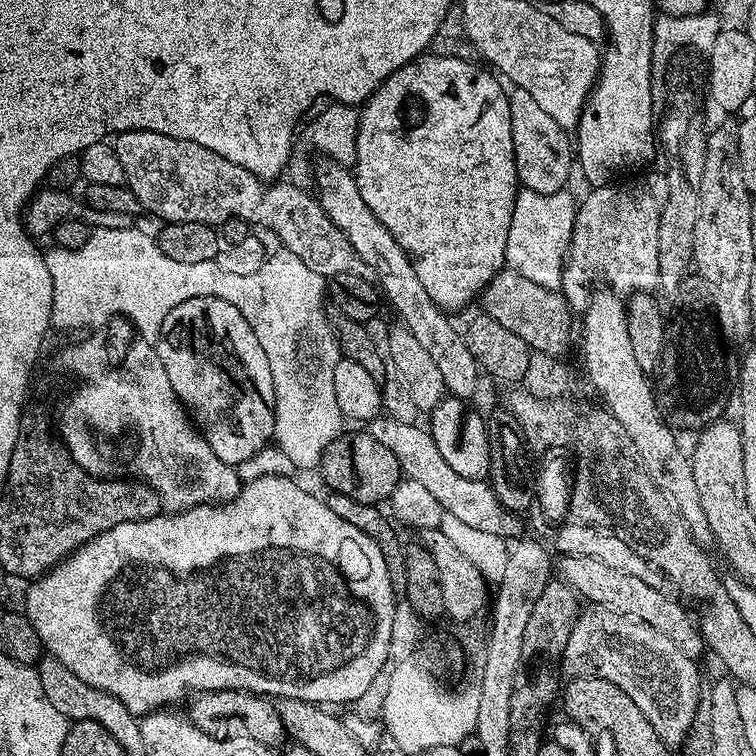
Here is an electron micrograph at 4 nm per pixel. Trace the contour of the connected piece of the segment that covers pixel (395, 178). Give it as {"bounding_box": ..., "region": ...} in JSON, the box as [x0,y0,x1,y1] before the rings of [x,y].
{"bounding_box":[354,54,518,310],"region":[[[424,54],[383,80],[359,114],[354,175],[366,206],[394,234],[434,303],[445,310],[466,307],[505,267],[506,238],[516,205],[518,181],[505,85],[472,60]]]}

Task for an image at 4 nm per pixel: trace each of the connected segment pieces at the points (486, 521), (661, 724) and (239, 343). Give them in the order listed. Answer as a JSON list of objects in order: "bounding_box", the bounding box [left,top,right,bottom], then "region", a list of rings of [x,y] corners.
[{"bounding_box":[366,414,523,538],"region":[[[381,414],[375,420],[367,421],[366,431],[374,438],[378,438],[378,442],[382,442],[382,446],[386,446],[390,454],[394,454],[394,458],[398,458],[401,473],[407,479],[421,483],[438,500],[445,513],[455,516],[467,526],[501,538],[509,538],[508,536],[516,538],[523,533],[523,521],[517,515],[504,513],[491,485],[485,479],[464,478],[455,473],[446,463],[446,458],[438,451],[432,433],[423,425],[396,422],[391,417]]]},{"bounding_box":[562,606,700,746],"region":[[[599,606],[585,607],[576,617],[562,657],[563,667],[568,667],[569,673],[601,676],[614,682],[646,714],[646,722],[669,746],[683,745],[698,720],[700,672],[696,663],[693,657],[678,650],[666,634]]]},{"bounding_box":[154,296,273,466],"region":[[[213,296],[190,298],[166,314],[154,347],[174,394],[190,410],[200,435],[222,462],[239,466],[273,439],[270,362],[266,362],[266,350],[258,346],[258,338],[238,306]]]}]

